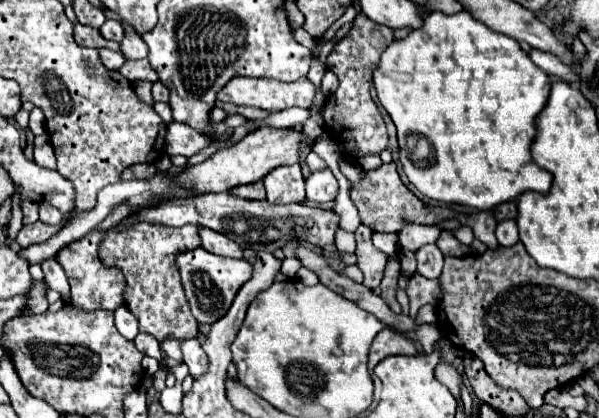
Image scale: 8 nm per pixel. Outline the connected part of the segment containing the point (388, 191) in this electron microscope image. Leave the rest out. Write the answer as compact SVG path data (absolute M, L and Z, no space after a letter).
M383 164L377 170L365 172L365 180L361 180L361 184L353 184L351 188L351 198L359 210L359 218L363 224L367 224L371 230L375 232L399 232L401 230L401 222L409 220L409 222L417 222L417 224L437 224L437 220L443 218L451 218L457 216L451 208L447 206L431 206L421 202L399 178L397 174L397 166L391 164Z

